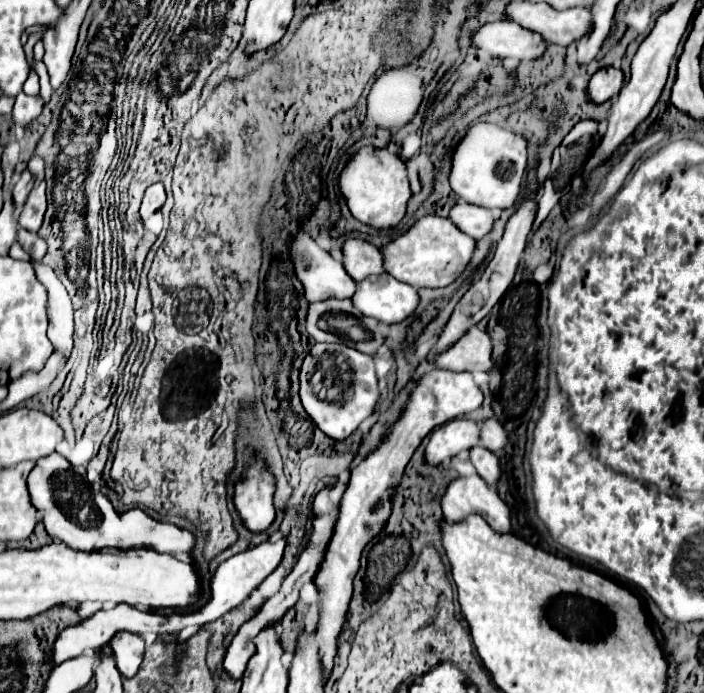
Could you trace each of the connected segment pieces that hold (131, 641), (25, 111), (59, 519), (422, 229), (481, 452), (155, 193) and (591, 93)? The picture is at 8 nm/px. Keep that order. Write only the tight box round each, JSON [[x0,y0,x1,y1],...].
[[108,631,144,677],[12,93,42,127],[28,453,194,561],[380,215,474,289],[470,445,500,487],[140,183,166,219],[586,67,624,103]]

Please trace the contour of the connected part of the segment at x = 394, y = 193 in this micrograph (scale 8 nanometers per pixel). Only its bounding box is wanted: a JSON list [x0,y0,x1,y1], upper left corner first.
[338,145,412,229]

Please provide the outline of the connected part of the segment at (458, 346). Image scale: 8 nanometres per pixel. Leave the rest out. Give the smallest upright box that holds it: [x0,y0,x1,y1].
[434,327,490,371]

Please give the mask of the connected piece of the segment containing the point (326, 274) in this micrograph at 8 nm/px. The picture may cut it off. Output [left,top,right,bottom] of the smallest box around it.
[290,231,358,303]

